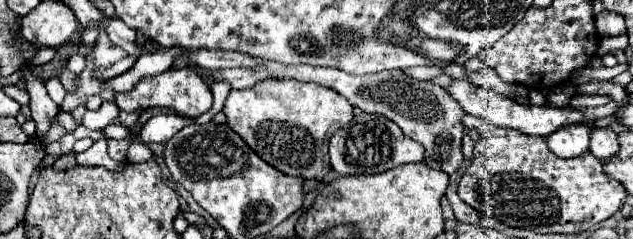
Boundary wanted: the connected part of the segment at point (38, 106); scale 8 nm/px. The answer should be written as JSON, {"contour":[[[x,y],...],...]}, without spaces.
{"contour":[[[22,65],[20,69],[20,75],[26,83],[26,91],[30,95],[30,111],[32,111],[32,119],[36,121],[38,125],[38,131],[36,135],[44,135],[52,123],[52,119],[56,117],[56,113],[60,111],[58,105],[50,99],[50,95],[46,93],[46,87],[44,87],[44,81],[32,73],[30,65]]]}

